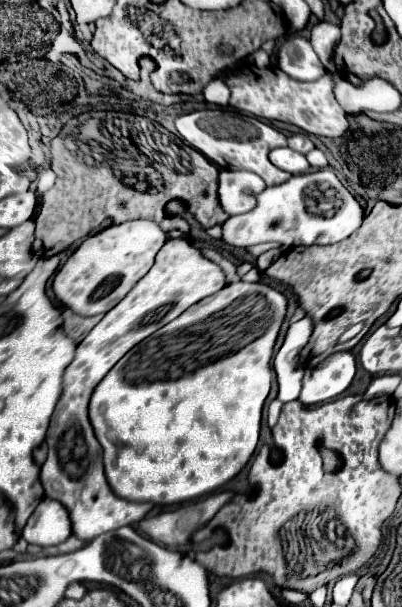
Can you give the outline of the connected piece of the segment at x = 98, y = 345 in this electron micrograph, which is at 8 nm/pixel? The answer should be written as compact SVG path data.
M169 239L157 253L151 271L77 345L75 359L65 373L65 391L47 431L45 441L49 445L49 455L41 467L41 483L45 487L45 497L57 499L65 505L71 517L73 535L81 541L89 543L101 533L139 523L153 509L151 503L133 503L117 497L105 479L101 445L93 435L87 415L95 383L99 383L129 349L225 285L225 273L221 267L205 259L197 247L187 239Z

